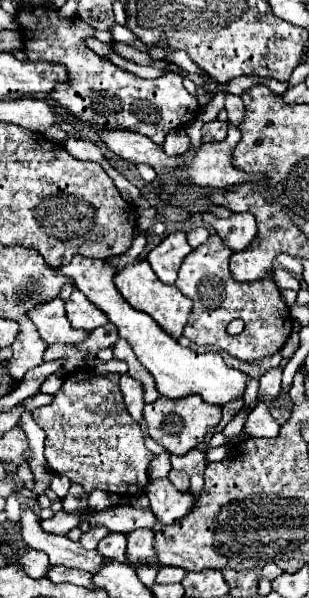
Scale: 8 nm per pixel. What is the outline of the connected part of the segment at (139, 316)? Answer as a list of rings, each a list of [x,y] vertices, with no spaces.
[[[76,254],[68,266],[54,268],[54,270],[61,274],[72,276],[74,282],[76,282],[76,288],[92,304],[96,304],[110,318],[112,324],[116,324],[120,338],[128,340],[128,344],[132,346],[136,358],[154,376],[156,390],[158,390],[160,396],[176,400],[176,398],[198,394],[208,404],[224,406],[224,404],[228,404],[228,402],[232,402],[232,400],[236,400],[236,398],[240,398],[244,394],[248,376],[244,372],[228,366],[218,352],[196,354],[194,350],[180,346],[148,314],[134,310],[114,286],[114,276],[118,272],[116,266],[110,266],[106,260],[94,260],[94,258],[86,258],[86,256]]]

